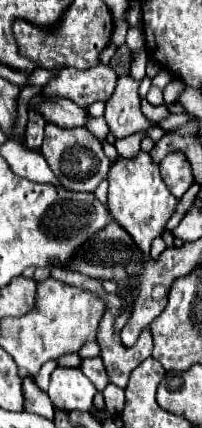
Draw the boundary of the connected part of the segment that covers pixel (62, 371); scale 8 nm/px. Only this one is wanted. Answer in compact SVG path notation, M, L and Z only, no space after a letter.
M56 368L52 372L48 396L56 408L88 412L94 394L94 384L80 372L80 368Z

